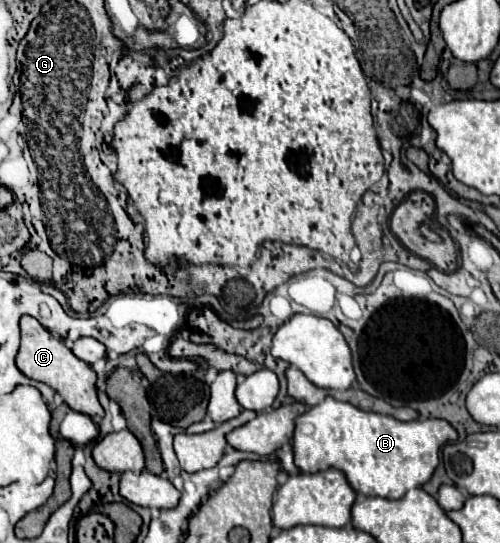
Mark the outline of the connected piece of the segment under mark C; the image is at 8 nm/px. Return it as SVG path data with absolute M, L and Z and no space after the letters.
M23 315L21 317L21 347L17 353L17 367L23 375L27 375L29 379L35 381L43 381L49 387L53 387L63 401L79 413L85 413L89 417L103 417L103 407L97 399L97 391L95 391L95 373L91 371L91 367L87 363L83 363L81 359L77 359L71 349L67 349L65 345L61 345L59 339L55 339L35 317L31 315Z

